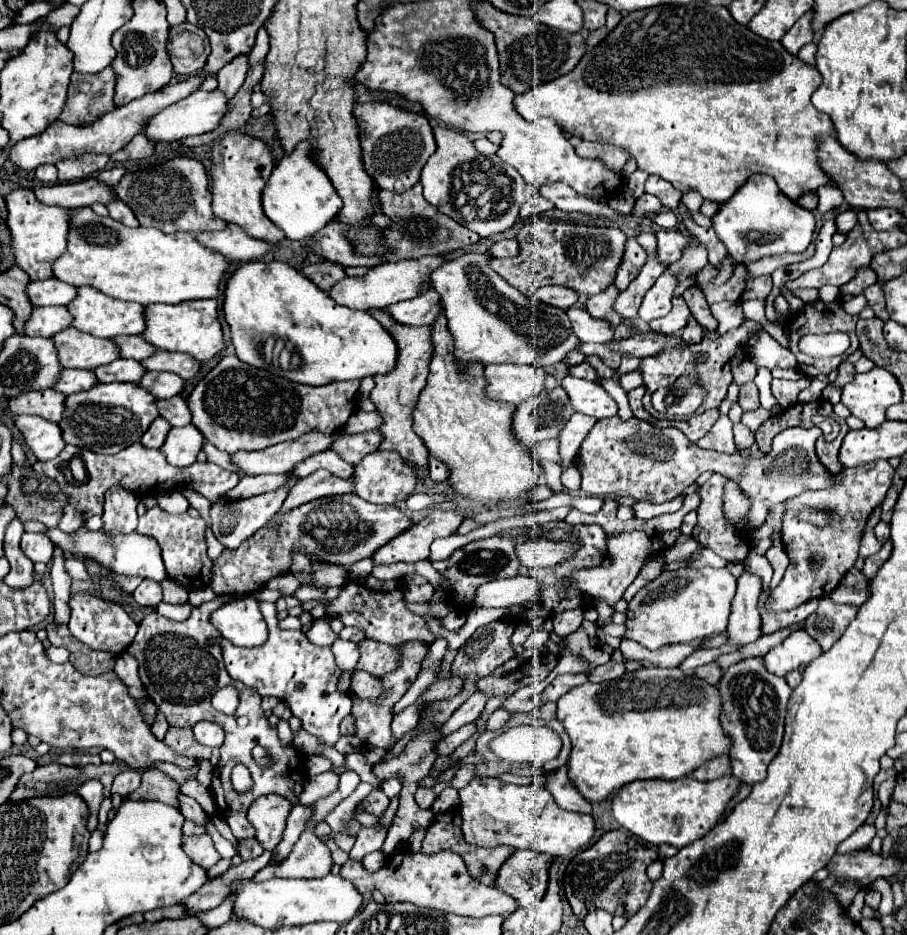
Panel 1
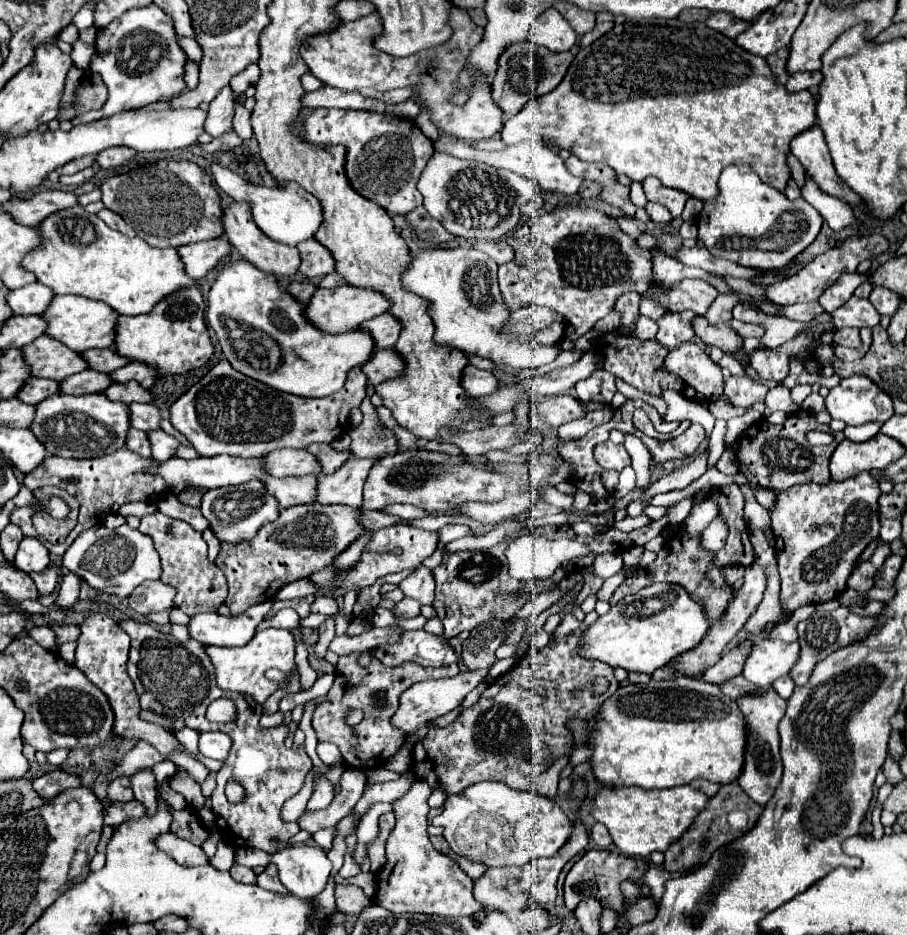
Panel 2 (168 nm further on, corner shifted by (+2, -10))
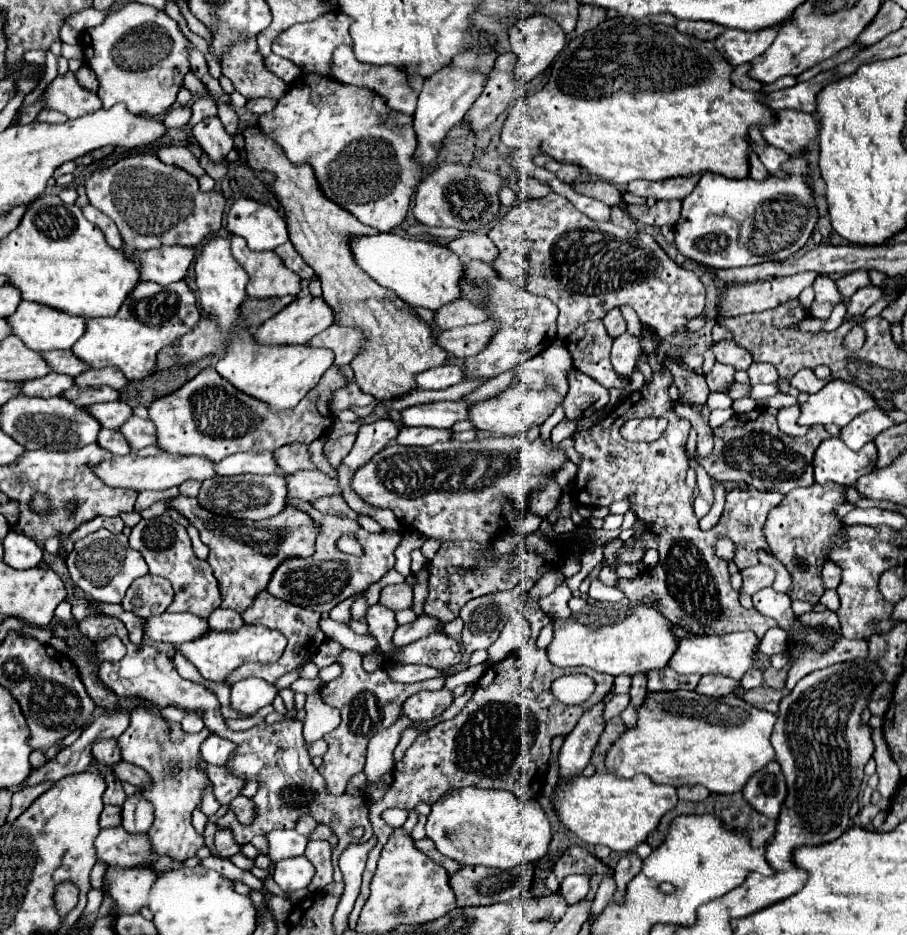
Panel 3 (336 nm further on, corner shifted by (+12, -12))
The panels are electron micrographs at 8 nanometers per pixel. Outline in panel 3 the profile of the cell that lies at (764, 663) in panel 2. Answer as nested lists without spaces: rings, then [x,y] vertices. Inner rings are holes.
[[[732,632],[726,636],[696,636],[690,640],[680,640],[680,646],[672,660],[668,662],[670,668],[674,668],[678,674],[710,674],[718,672],[724,676],[730,676],[734,680],[742,680],[742,676],[748,670],[756,668],[754,654],[758,652],[758,636],[754,632]]]

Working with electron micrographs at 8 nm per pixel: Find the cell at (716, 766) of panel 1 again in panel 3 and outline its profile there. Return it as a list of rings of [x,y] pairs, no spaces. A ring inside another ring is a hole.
[[[680,786],[678,788],[678,798],[680,800],[692,800],[692,802],[702,802],[708,798],[708,790],[704,786]]]

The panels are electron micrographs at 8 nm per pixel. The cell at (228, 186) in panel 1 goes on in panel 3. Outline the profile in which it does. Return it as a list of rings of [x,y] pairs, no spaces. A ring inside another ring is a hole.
[[[234,234],[230,236],[230,244],[234,258],[250,276],[246,286],[250,298],[272,298],[286,294],[296,296],[300,292],[300,276],[288,270],[276,252],[254,252],[246,246],[244,238]]]

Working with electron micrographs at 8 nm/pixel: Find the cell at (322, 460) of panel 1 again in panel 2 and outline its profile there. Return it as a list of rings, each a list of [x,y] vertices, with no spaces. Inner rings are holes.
[[[274,450],[270,454],[260,456],[264,460],[264,472],[268,476],[304,476],[304,474],[322,474],[318,460],[306,450]]]

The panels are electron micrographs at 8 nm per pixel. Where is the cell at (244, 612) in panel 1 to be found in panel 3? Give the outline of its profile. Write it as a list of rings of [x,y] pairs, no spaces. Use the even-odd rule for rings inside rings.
[[[164,612],[160,616],[148,618],[146,622],[146,636],[170,644],[192,642],[206,636],[208,632],[210,632],[208,620],[190,612],[180,612],[180,614]]]

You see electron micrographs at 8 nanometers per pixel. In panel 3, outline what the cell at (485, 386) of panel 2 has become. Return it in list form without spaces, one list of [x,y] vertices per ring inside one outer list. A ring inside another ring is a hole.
[[[444,364],[440,368],[432,368],[432,370],[426,370],[420,376],[416,376],[416,384],[422,390],[444,390],[444,388],[450,388],[450,386],[462,382],[464,378],[466,378],[466,374],[462,368],[458,368],[454,364]]]

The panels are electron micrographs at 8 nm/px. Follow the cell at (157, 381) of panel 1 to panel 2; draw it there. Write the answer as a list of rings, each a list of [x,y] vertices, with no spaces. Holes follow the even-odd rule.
[[[134,380],[126,382],[126,384],[114,384],[114,386],[110,386],[110,390],[104,390],[102,394],[106,394],[114,402],[126,402],[126,404],[152,402],[152,394]]]

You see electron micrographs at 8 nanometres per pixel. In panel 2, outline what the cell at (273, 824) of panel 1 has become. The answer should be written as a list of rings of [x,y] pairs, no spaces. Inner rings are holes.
[[[268,864],[264,868],[262,874],[258,874],[258,886],[270,890],[270,892],[278,892],[278,894],[288,894],[288,890],[282,886],[282,882],[278,882],[278,868],[274,864]]]

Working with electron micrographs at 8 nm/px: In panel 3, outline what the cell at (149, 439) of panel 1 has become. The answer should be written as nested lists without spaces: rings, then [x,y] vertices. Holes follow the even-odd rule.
[[[102,428],[102,430],[100,430],[100,436],[98,436],[98,444],[100,444],[102,448],[110,450],[114,456],[124,456],[124,454],[130,454],[130,452],[132,452],[120,430]]]

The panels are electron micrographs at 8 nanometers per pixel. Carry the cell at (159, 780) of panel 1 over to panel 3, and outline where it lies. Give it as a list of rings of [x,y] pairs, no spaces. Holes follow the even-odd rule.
[[[104,806],[100,814],[102,828],[116,828],[122,824],[122,808],[120,806]]]

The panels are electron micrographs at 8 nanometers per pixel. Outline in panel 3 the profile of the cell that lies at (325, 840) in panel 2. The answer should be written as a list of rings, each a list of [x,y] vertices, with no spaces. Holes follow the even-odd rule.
[[[272,830],[266,838],[268,838],[268,844],[270,844],[268,856],[270,856],[272,862],[276,862],[280,858],[304,854],[304,848],[306,848],[306,842],[308,842],[296,830]]]

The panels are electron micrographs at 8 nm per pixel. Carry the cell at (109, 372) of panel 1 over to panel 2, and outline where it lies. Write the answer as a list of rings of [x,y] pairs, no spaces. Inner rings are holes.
[[[82,370],[70,378],[64,378],[60,382],[62,394],[92,394],[92,392],[104,392],[112,384],[108,374],[96,372],[96,370]]]

